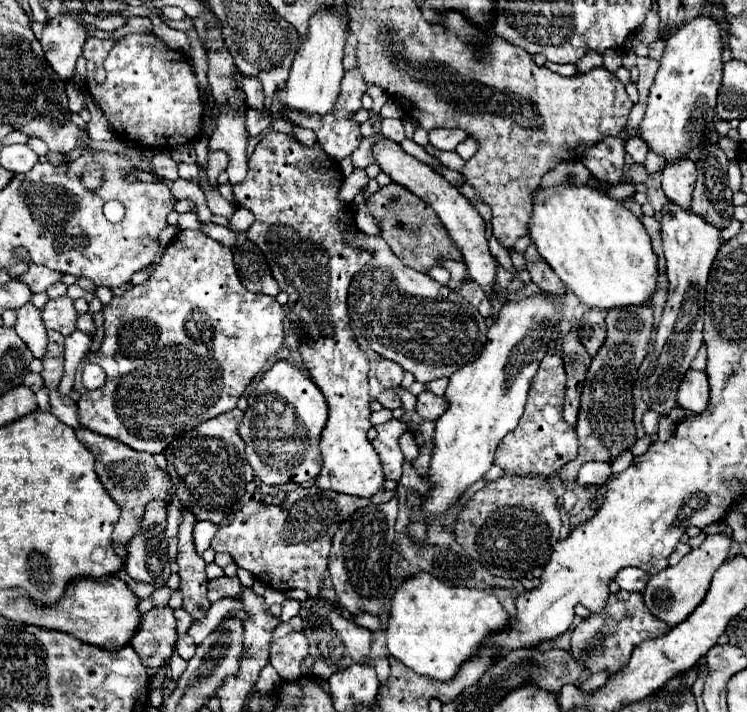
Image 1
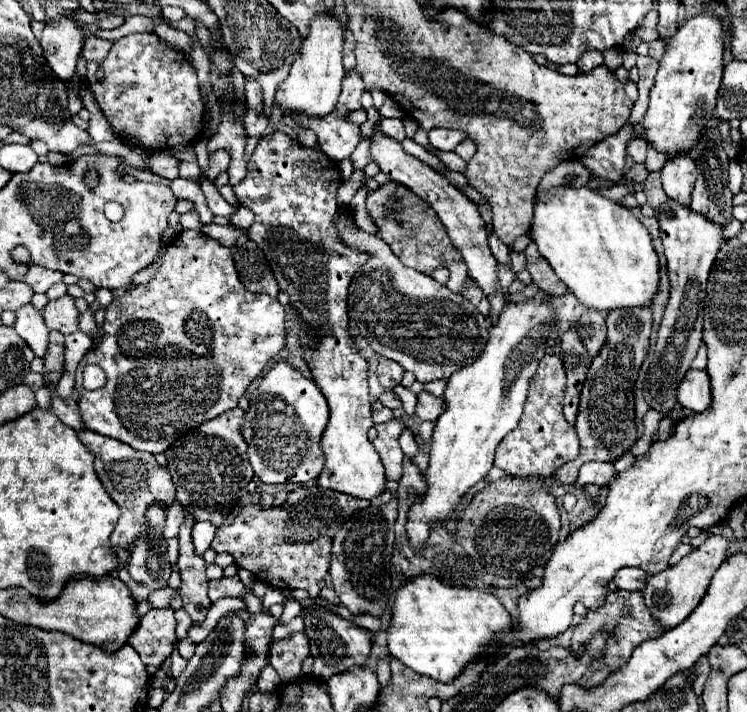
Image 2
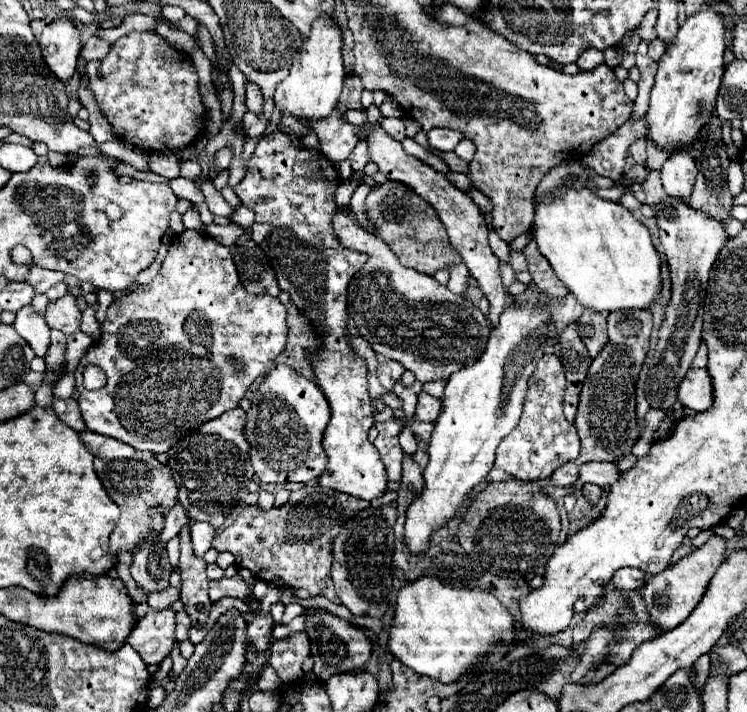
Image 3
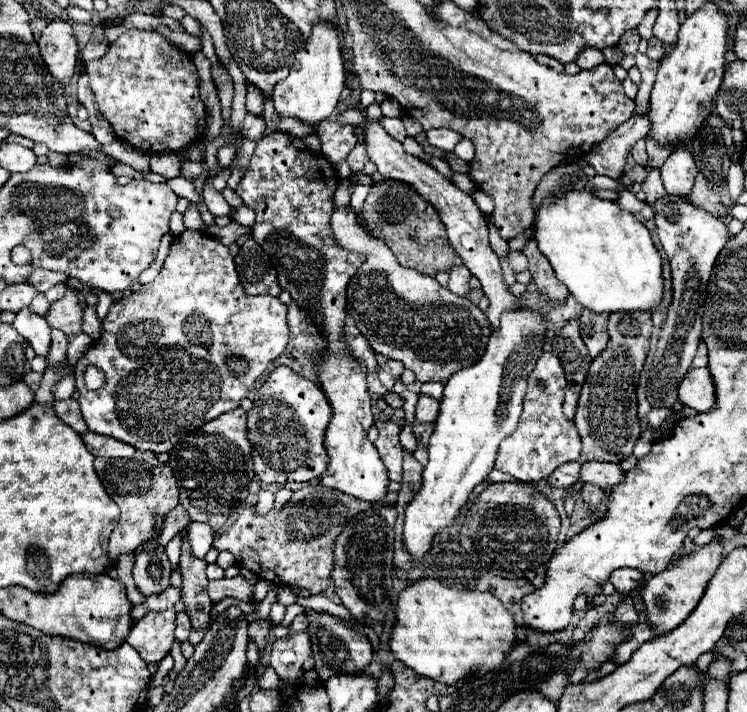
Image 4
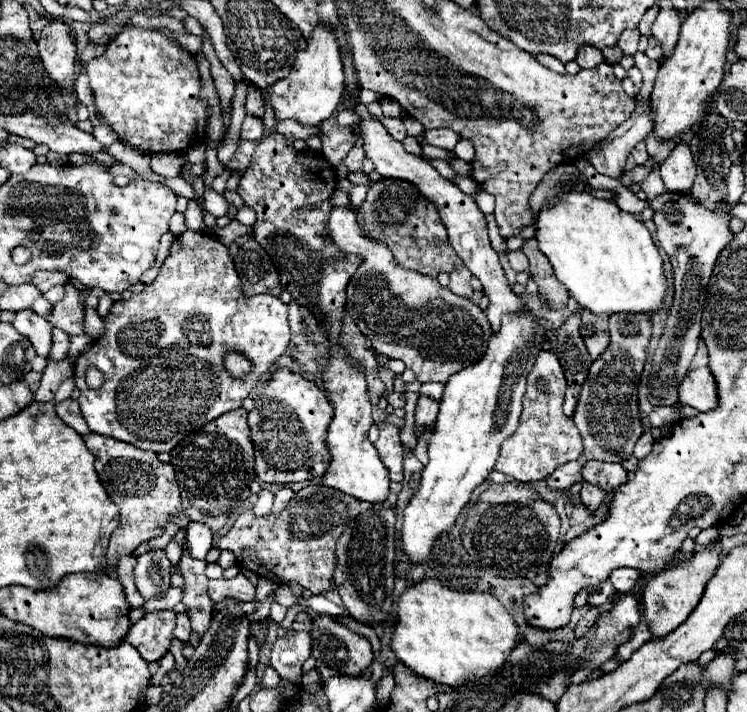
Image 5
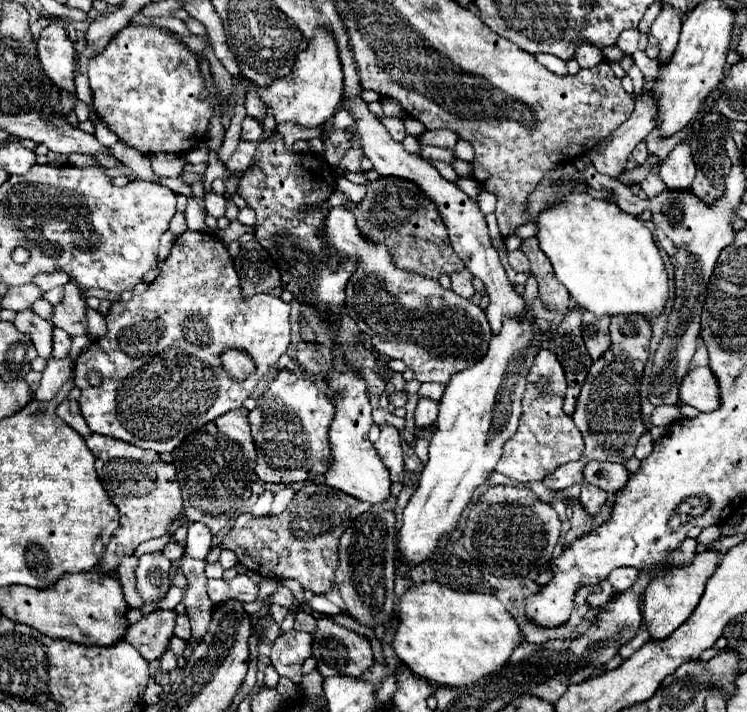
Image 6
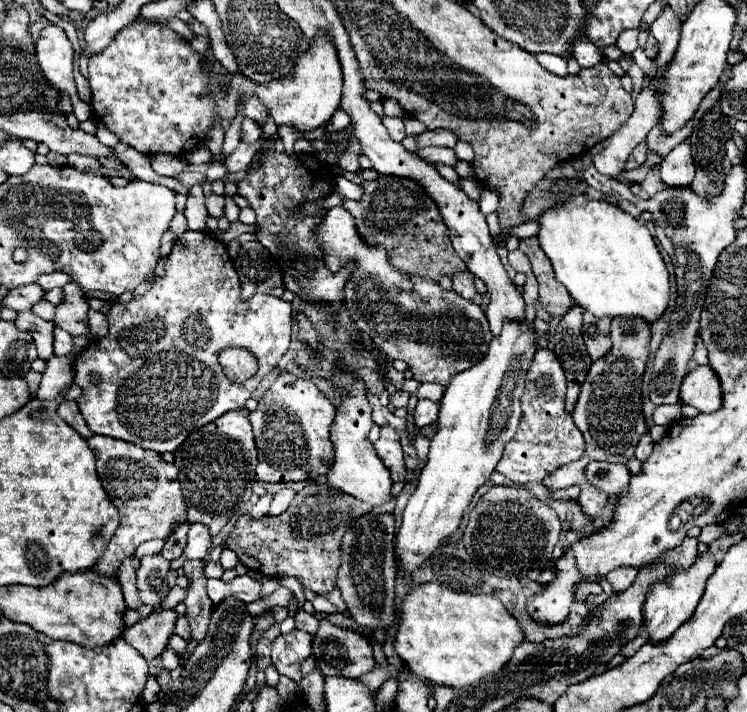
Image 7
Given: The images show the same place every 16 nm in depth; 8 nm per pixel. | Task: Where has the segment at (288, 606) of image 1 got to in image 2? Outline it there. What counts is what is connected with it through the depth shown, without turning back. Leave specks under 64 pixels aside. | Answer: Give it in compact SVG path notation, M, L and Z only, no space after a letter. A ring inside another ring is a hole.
M286 600L284 604L284 612L282 612L282 618L280 618L280 622L290 622L294 616L298 616L300 614L300 610L302 610L302 606L300 606L300 602L296 602L296 600Z

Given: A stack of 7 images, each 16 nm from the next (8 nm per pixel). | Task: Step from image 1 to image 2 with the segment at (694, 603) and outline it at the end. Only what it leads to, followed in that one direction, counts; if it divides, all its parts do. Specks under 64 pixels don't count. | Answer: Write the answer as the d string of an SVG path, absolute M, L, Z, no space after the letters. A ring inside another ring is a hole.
M708 536L708 540L702 546L694 548L676 566L668 566L660 574L650 576L646 588L642 590L642 596L656 620L660 620L666 628L674 628L692 614L692 610L704 598L714 572L728 558L728 542L730 540L724 536Z

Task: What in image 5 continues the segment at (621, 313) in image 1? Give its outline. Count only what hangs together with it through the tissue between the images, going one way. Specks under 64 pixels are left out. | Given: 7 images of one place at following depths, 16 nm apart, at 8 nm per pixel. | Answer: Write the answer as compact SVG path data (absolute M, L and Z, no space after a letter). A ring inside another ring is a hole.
M642 312L628 316L624 314L610 316L608 332L610 332L610 344L592 362L574 414L574 424L584 442L582 456L574 462L556 468L552 476L546 478L546 484L550 488L570 488L576 482L582 482L580 470L590 460L614 462L616 458L614 454L620 454L618 462L626 460L628 456L632 456L634 444L642 434L642 424L638 416L638 378L648 356L648 344L652 332L650 316L644 316Z

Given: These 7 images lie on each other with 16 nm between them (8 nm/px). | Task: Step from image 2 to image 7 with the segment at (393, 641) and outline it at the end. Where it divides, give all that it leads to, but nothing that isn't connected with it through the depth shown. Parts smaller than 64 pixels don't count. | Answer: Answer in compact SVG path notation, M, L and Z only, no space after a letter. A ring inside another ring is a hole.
M436 582L412 588L400 606L400 626L394 636L394 650L408 668L432 684L470 686L486 676L494 676L510 660L516 646L524 642L524 632L504 604L492 594L460 594Z

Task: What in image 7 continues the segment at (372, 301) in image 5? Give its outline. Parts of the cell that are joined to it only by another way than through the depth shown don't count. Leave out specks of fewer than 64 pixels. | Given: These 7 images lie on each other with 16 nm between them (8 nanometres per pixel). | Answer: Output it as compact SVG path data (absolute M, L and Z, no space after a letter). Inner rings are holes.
M342 206L330 208L316 230L316 238L326 252L330 270L336 272L348 260L356 260L356 270L344 288L344 306L358 330L368 336L370 344L388 358L404 360L414 372L414 380L448 386L454 374L470 368L488 352L492 332L484 310L472 300L440 288L434 280L406 276L392 268L384 248L360 240L354 216Z

